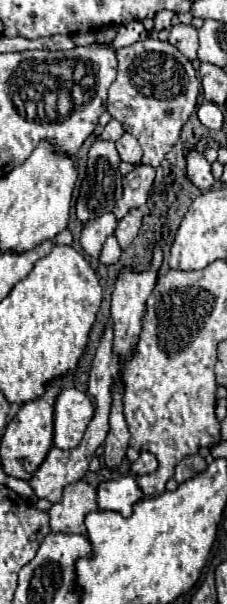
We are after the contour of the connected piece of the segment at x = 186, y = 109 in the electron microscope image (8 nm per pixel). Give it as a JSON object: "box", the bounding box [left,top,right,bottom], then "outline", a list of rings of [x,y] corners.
{"box":[107,38,201,168],"outline":[[[147,38],[127,48],[117,50],[119,70],[109,88],[107,112],[123,124],[123,130],[133,134],[143,148],[143,164],[157,168],[167,152],[177,144],[183,126],[197,110],[201,84],[193,64],[169,42]]]}

